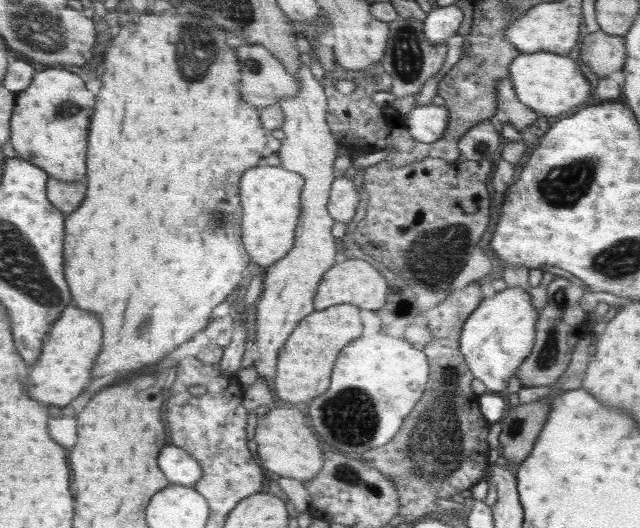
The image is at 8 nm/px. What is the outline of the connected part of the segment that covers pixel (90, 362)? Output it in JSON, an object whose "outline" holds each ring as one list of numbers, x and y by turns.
{"outline":[[74,306,65,308,44,339,41,356,31,364,30,396,42,400,54,409,70,404,90,384,90,372,104,343,102,326,96,314,78,310]]}

